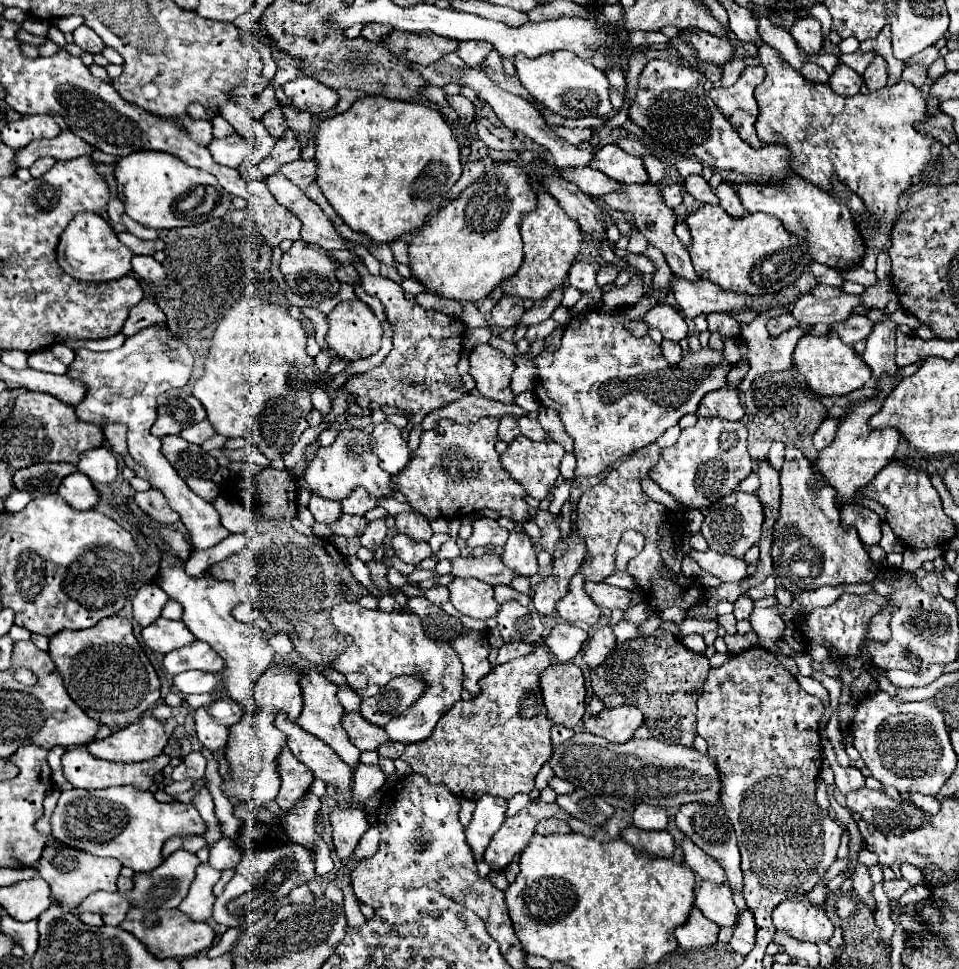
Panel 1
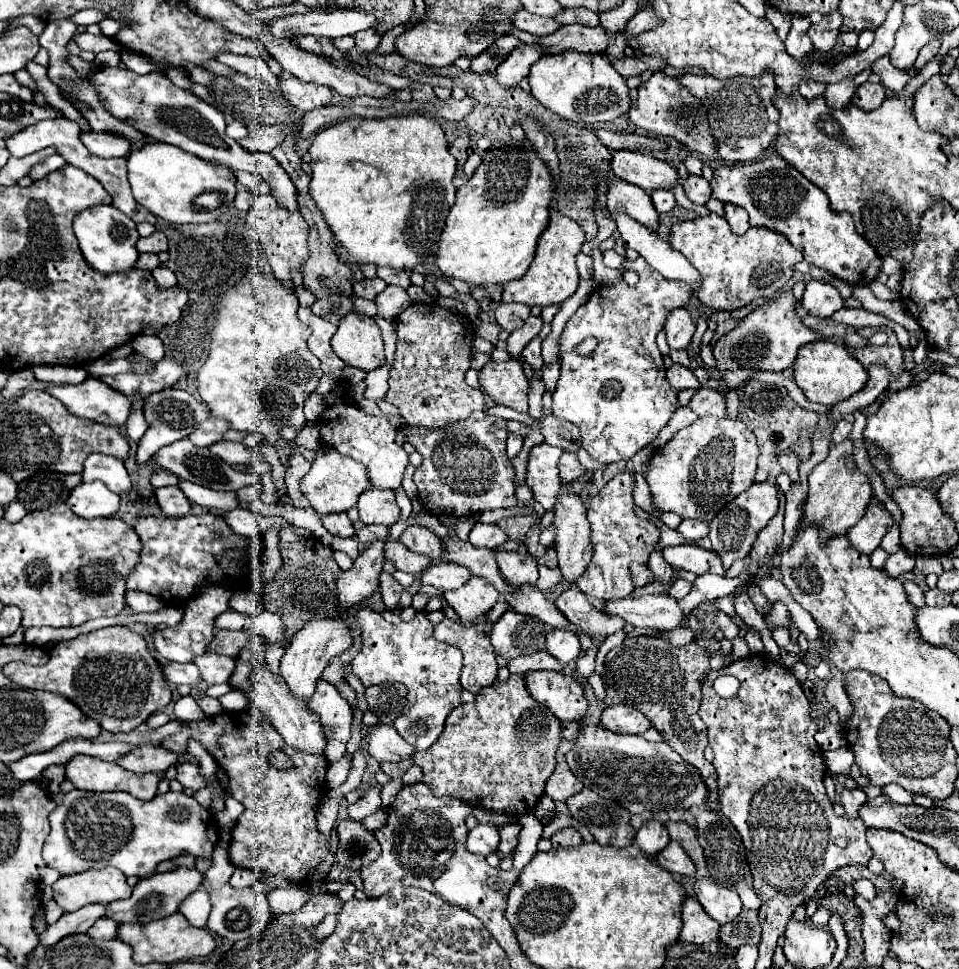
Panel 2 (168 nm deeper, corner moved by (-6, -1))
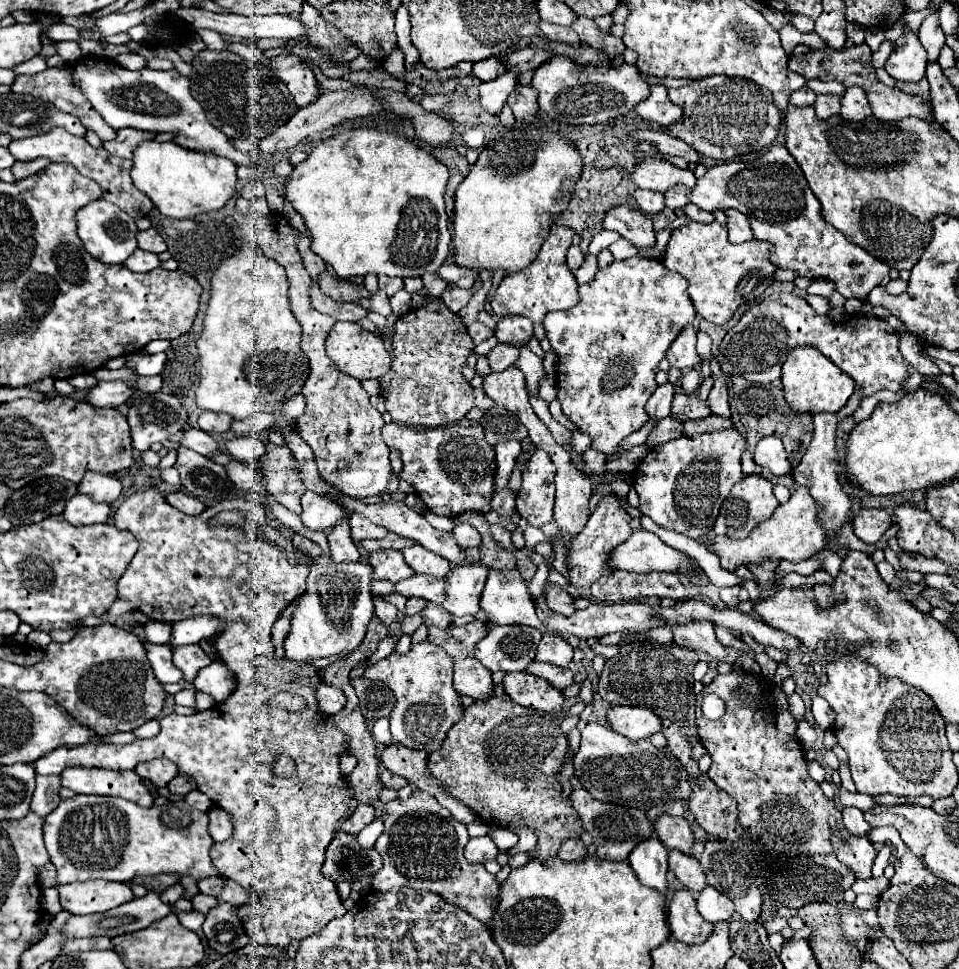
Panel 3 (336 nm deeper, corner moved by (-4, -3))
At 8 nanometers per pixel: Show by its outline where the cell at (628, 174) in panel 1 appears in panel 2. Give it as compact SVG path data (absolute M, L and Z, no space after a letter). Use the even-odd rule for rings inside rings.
M615 151L611 159L611 171L627 181L633 183L647 193L657 189L673 189L679 175L669 163L649 155L649 153L633 153L633 151Z

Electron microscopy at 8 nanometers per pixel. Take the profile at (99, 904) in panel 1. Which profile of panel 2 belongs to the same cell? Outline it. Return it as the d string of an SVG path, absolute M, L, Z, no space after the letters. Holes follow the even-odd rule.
M93 903L93 907L81 907L73 913L63 913L63 917L55 925L47 927L47 931L41 937L41 943L45 947L51 947L65 935L85 933L95 923L95 919L105 917L105 915L107 915L107 905L103 903L97 903L97 905Z

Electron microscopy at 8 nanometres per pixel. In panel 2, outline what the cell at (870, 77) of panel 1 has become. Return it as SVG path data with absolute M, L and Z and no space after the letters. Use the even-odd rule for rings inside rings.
M867 81L857 89L853 103L865 111L871 111L871 109L877 109L885 97L887 97L887 89L883 83L869 83Z

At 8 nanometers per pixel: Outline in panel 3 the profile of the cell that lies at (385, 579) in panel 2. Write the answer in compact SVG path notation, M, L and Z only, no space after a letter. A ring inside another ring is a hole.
M375 597L375 615L379 617L379 621L383 625L389 627L395 621L395 617L397 617L397 607L387 603L387 601L383 601L381 597Z

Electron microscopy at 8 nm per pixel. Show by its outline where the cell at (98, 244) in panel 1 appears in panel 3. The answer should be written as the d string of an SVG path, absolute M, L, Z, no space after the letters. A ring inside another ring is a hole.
M103 199L91 201L83 209L77 211L77 235L83 241L85 249L99 261L109 265L121 265L125 259L137 249L137 225L135 219L129 217L125 211L115 207L113 203L107 203Z

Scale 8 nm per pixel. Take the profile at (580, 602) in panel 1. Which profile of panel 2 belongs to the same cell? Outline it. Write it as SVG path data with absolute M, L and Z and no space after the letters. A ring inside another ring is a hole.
M577 585L563 591L557 601L557 609L581 631L591 633L591 637L607 637L624 628L626 622L617 615L607 615L605 611L593 607Z

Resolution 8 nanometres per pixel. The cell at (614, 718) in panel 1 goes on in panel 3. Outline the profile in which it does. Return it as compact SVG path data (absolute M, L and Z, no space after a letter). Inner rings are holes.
M611 707L607 713L607 721L613 731L639 741L647 739L653 733L661 731L661 721L645 707Z

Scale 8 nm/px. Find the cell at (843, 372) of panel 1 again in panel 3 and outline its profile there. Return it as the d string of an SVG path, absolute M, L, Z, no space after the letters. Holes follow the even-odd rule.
M795 347L787 355L787 361L783 363L781 383L783 397L795 413L837 413L847 403L847 397L851 397L851 393L855 391L855 381L851 381L847 373L831 365L831 361L815 351L815 347Z

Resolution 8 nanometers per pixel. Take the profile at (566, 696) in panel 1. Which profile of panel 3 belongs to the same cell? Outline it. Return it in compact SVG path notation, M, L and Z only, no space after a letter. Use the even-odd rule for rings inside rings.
M507 673L503 679L505 693L511 701L523 707L531 707L537 711L557 713L563 705L563 695L551 683L531 675L531 673Z

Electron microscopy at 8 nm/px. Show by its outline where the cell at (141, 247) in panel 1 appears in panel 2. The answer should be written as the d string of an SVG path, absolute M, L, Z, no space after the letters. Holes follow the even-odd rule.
M155 231L149 237L141 237L137 241L137 251L139 253L161 253L167 251L167 237L161 231Z

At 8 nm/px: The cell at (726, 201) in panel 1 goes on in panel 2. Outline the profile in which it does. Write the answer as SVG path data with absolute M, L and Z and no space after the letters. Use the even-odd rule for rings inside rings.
M733 203L725 205L725 219L729 221L731 231L737 233L737 235L741 235L741 233L745 233L745 231L749 229L747 211L745 211L743 207L737 207L737 205L733 205Z

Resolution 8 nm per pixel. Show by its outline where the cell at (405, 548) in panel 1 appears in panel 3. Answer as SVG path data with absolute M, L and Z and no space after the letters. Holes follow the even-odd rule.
M395 549L373 551L369 555L369 565L373 567L373 579L385 579L395 583L413 575L413 571L403 559L403 553Z

